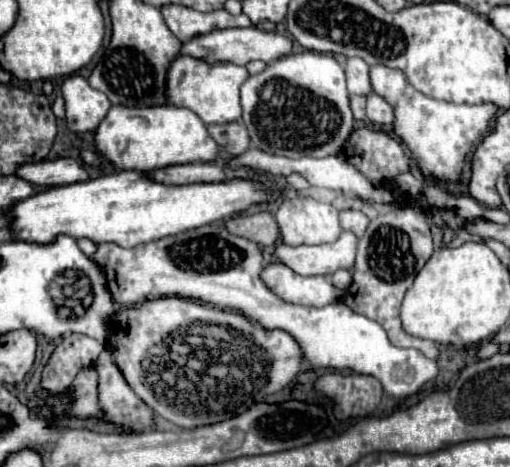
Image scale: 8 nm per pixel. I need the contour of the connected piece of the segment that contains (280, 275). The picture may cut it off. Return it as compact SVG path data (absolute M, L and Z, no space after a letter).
M271 263L261 273L267 287L281 299L307 307L323 307L339 301L345 293L339 293L327 277L301 277L295 275L283 263Z

